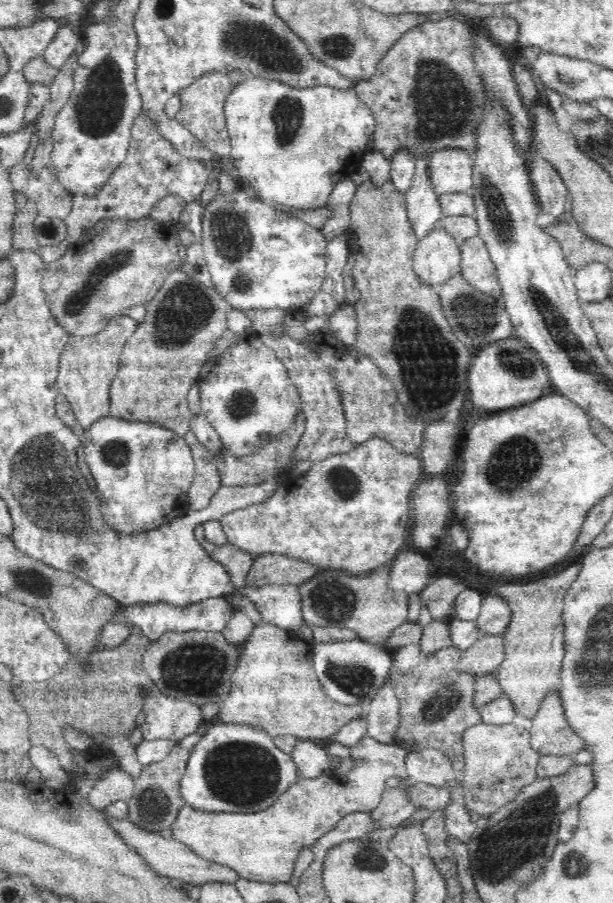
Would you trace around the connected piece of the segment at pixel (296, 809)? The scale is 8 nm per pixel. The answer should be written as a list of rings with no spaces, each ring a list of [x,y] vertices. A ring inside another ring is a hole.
[[[366,734],[358,744],[350,747],[354,766],[348,774],[339,778],[332,778],[330,774],[321,778],[302,778],[292,784],[273,806],[255,814],[210,813],[185,805],[170,826],[173,839],[206,860],[232,868],[240,879],[289,883],[302,848],[311,849],[314,842],[330,832],[346,814],[370,814],[376,810],[388,789],[386,782],[392,777],[399,778],[403,787],[415,783],[406,771],[408,753],[396,743],[380,744]]]

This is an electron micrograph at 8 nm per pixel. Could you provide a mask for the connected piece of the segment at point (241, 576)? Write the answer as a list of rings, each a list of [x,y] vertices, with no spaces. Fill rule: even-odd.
[[[204,539],[201,545],[210,555],[210,558],[219,562],[228,572],[233,586],[242,588],[252,564],[254,564],[255,557],[230,542],[224,546],[218,546]]]

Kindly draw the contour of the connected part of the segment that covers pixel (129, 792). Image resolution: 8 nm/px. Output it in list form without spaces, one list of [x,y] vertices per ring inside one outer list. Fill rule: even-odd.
[[[120,768],[106,774],[89,793],[88,803],[96,811],[104,812],[105,809],[114,802],[132,799],[135,790],[135,780]]]

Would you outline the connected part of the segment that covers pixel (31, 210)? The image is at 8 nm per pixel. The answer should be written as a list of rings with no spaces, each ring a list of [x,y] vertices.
[[[15,191],[16,214],[12,224],[12,248],[37,252],[40,248],[34,221],[39,215],[36,203],[21,192]]]

